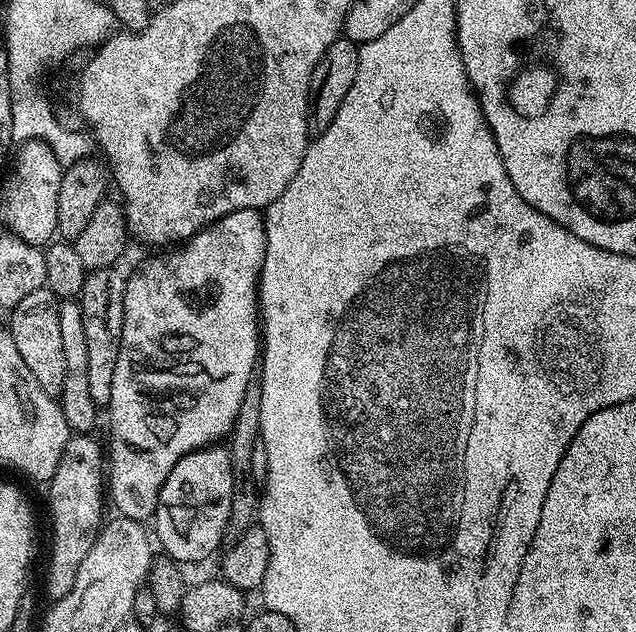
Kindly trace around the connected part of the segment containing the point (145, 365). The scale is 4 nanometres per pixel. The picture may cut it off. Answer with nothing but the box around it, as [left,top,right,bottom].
[107,208,263,521]

